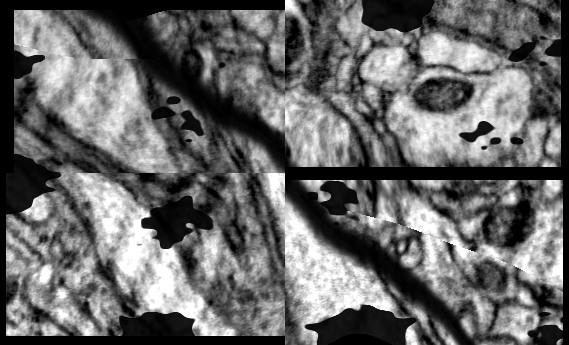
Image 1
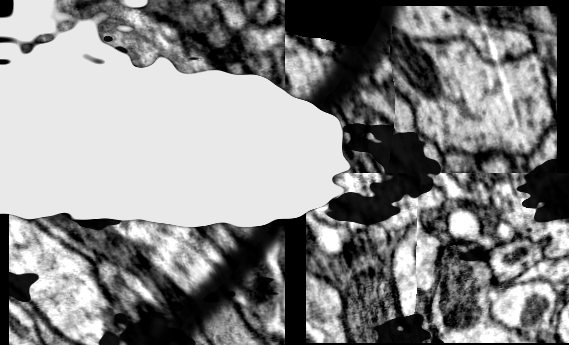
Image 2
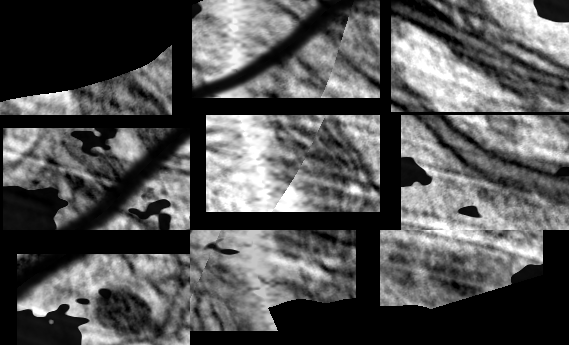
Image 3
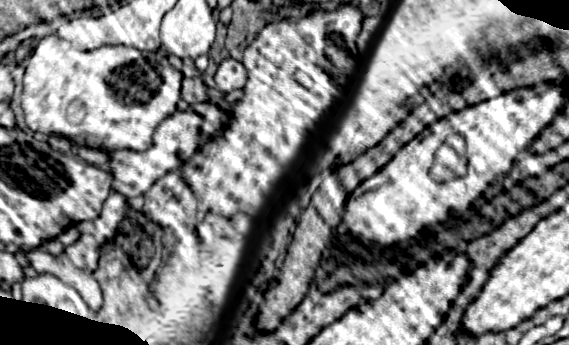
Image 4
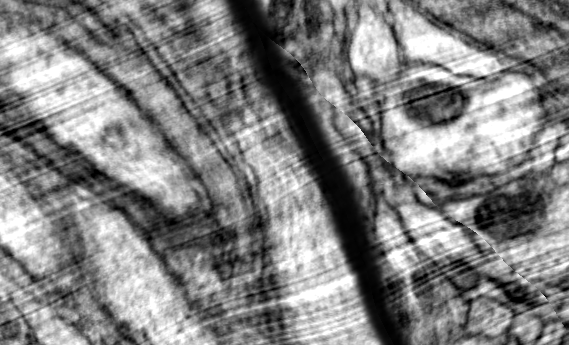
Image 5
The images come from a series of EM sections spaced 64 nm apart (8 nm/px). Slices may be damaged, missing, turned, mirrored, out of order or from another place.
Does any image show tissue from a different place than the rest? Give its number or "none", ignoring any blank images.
none

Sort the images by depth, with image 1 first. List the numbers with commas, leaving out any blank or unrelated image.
1, 5, 4, 3, 2

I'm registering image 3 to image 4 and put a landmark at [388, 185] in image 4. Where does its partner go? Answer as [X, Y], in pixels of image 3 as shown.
[433, 85]

